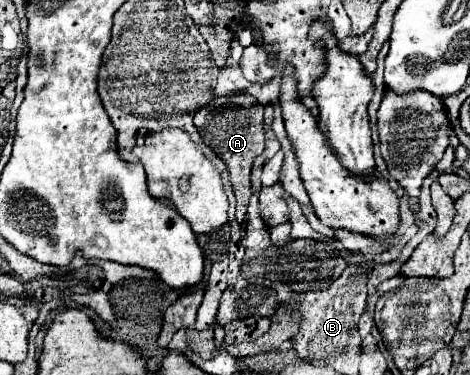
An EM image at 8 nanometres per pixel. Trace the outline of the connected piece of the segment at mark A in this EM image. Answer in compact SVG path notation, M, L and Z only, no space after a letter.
M247 93L239 95L227 95L227 97L213 97L209 105L201 107L193 117L195 127L201 133L201 139L205 145L209 145L227 165L229 169L229 181L237 199L237 221L243 223L247 213L247 203L251 195L251 183L249 183L249 171L253 165L253 159L263 151L265 147L265 135L263 135L263 105L255 101L255 97Z

